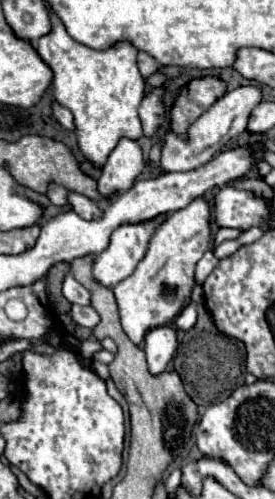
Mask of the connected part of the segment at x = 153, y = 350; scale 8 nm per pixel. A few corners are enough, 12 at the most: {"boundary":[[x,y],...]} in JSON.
{"boundary":[[171,325],[145,337],[149,373],[163,373],[177,349]]}

